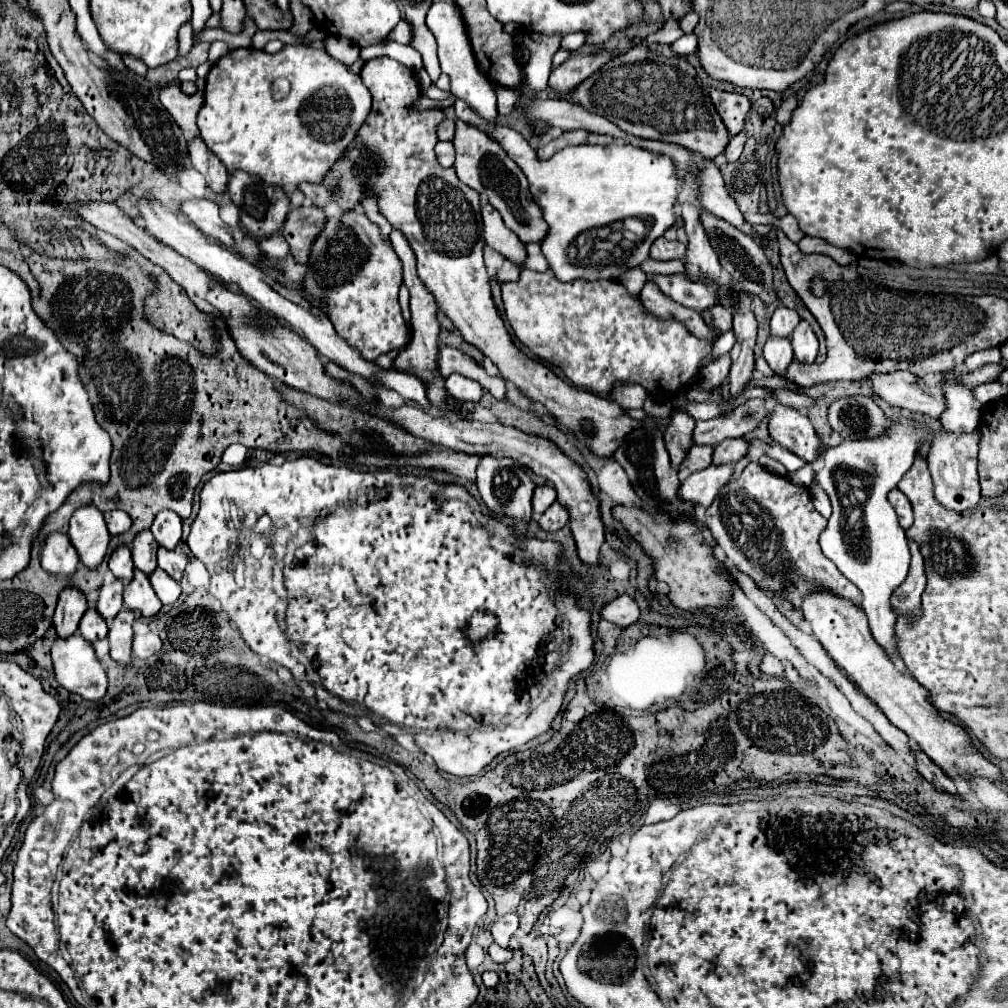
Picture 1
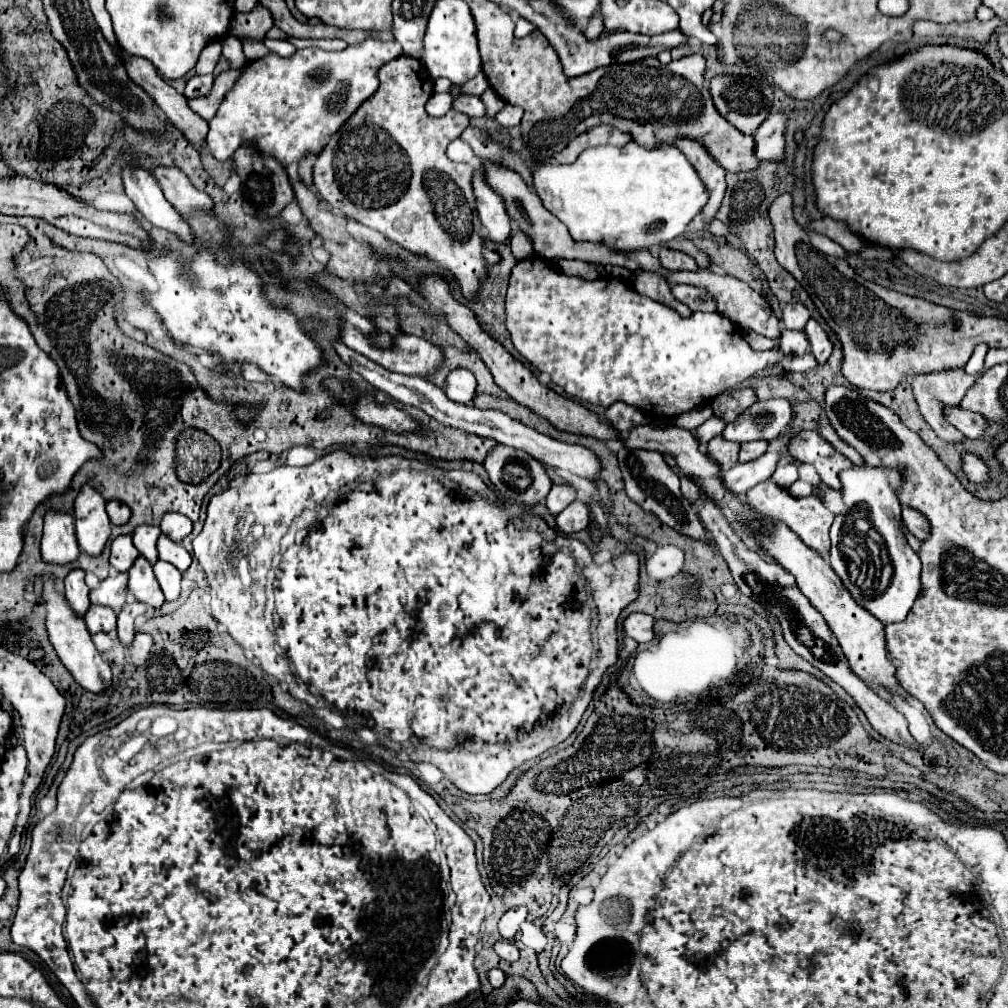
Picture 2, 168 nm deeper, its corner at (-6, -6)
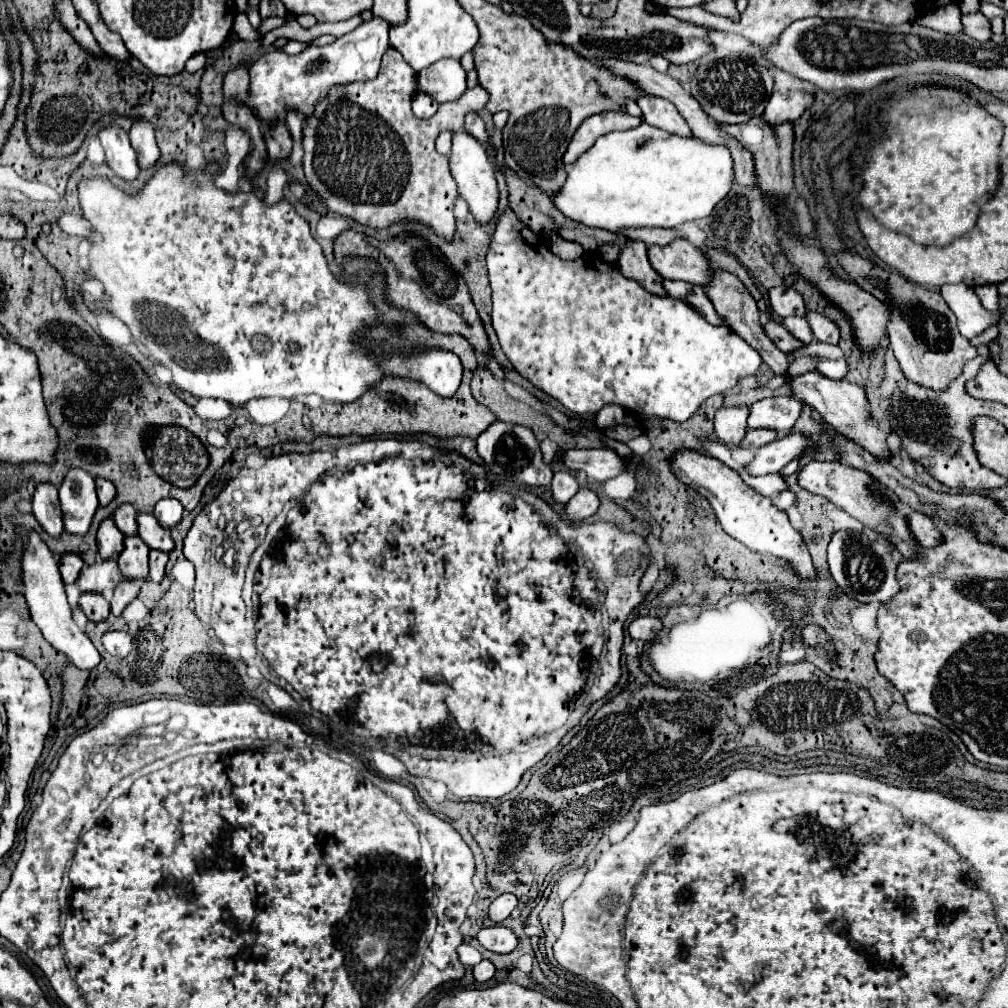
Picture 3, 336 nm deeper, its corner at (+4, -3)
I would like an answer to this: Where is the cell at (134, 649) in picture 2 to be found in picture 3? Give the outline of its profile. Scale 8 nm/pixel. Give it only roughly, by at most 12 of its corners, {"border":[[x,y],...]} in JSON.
{"border":[[129,632],[103,634],[111,656],[125,658],[133,650]]}

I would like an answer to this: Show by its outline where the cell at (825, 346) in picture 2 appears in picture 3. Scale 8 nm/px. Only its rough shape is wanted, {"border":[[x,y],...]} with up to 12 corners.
{"border":[[807,312],[817,342],[839,342],[839,328],[819,312]]}

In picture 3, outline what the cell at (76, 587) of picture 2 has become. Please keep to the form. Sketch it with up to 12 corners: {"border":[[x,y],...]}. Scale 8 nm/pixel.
{"border":[[77,554],[61,556],[63,584],[73,584],[83,566]]}

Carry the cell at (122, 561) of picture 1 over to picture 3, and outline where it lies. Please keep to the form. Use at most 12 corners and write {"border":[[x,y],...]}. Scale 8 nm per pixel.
{"border":[[109,518],[99,526],[97,546],[103,560],[123,552],[125,536]]}

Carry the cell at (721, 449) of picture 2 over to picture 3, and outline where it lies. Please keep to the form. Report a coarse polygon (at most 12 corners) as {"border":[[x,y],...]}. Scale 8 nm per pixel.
{"border":[[747,406],[715,414],[715,436],[741,444],[747,432]]}

